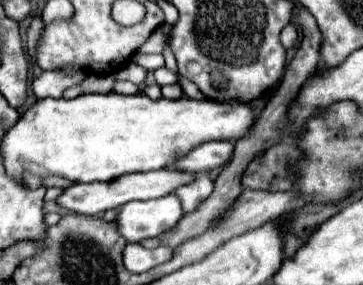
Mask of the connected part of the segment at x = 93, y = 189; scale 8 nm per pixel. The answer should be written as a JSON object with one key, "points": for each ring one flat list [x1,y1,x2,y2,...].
{"points":[[152,170,152,172,138,172,138,174,128,174,128,176,120,176,116,180,110,182,92,182,92,184,72,184,70,188,66,188,66,192,56,200,62,208,76,212,76,214,84,214,84,216,96,216,102,214,110,208,118,208,126,202,132,200,152,200,152,198,162,198,172,194,176,188,188,184,194,180,194,174,190,172,180,172,180,170]]}

